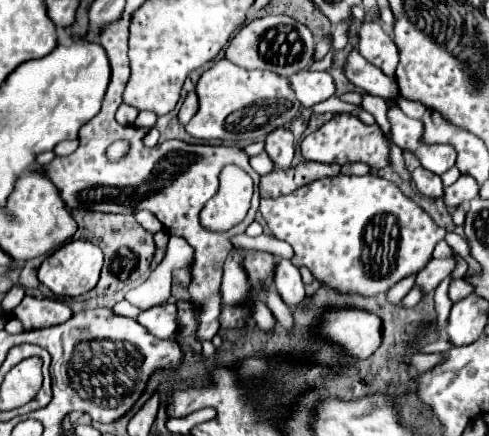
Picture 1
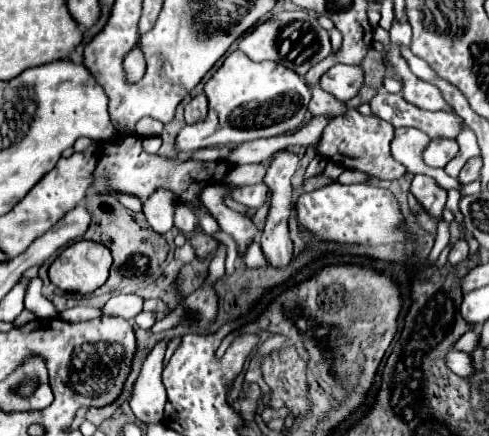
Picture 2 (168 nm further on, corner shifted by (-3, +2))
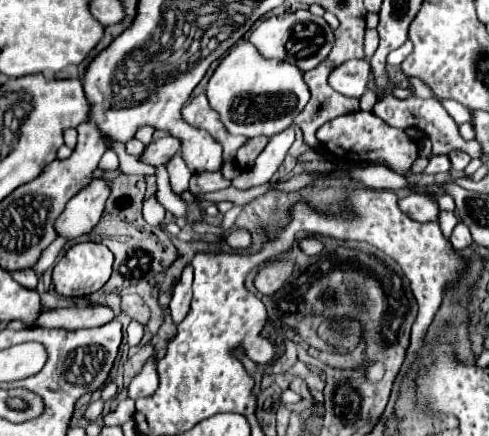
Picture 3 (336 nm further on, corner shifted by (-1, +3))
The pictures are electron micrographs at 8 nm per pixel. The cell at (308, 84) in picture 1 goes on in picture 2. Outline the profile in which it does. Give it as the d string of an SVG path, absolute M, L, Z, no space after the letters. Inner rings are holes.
M337 64L323 74L321 88L333 94L337 100L347 102L355 98L357 92L363 88L363 70L359 66Z

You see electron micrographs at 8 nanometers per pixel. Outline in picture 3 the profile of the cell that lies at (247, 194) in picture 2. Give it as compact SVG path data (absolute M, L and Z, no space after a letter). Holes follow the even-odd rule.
M215 171L215 175L193 175L191 183L189 183L189 191L193 195L203 195L203 193L225 189L229 185L231 185L231 181L223 179L223 175L219 175L219 171Z

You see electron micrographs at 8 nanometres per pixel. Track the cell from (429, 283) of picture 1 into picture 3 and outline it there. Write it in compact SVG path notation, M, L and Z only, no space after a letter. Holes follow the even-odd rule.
M457 223L457 227L453 229L453 235L451 235L451 245L453 245L453 249L455 249L455 251L461 251L461 249L469 247L471 243L473 243L473 239L471 239L471 233L469 233L467 225Z

